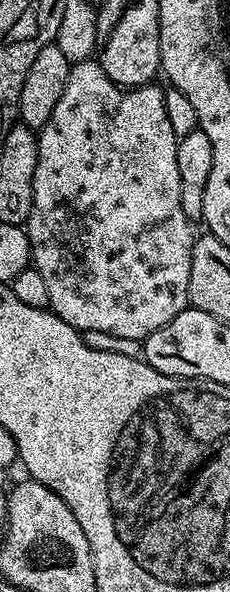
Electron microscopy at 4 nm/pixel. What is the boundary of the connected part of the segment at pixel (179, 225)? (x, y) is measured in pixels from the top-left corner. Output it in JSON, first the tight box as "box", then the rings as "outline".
{"box":[26,59,194,342],"outline":[[[95,59],[73,63],[68,73],[66,90],[62,90],[62,98],[58,106],[54,106],[54,114],[50,114],[50,122],[46,122],[46,126],[38,132],[40,149],[38,166],[34,170],[34,202],[30,206],[26,225],[32,247],[32,264],[46,281],[46,290],[50,290],[51,311],[61,316],[81,334],[86,331],[101,331],[103,334],[113,335],[114,338],[143,342],[147,336],[154,334],[154,330],[166,326],[166,322],[173,320],[183,308],[189,307],[188,287],[194,224],[186,218],[186,210],[182,210],[182,190],[176,157],[178,137],[170,126],[170,118],[166,118],[165,89],[155,88],[156,86],[155,83],[149,82],[139,88],[125,90],[105,74]]]}

